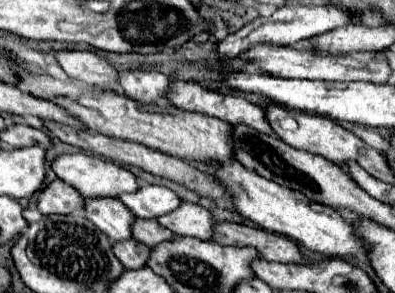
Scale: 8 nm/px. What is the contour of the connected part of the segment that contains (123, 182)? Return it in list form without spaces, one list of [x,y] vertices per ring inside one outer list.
[[[84,153],[60,155],[52,163],[52,169],[56,171],[56,175],[64,183],[76,187],[82,193],[82,197],[86,197],[86,199],[94,199],[94,197],[118,197],[122,193],[134,193],[134,191],[138,191],[138,181],[136,181],[134,173],[130,173],[128,169],[124,169],[124,167],[112,163],[112,161],[90,157],[90,155],[84,155]]]

